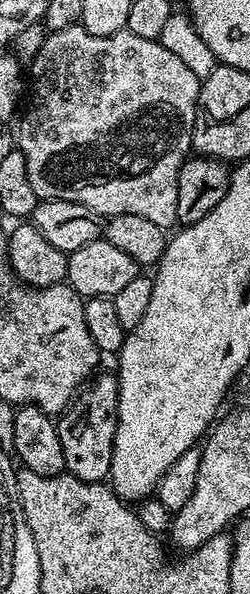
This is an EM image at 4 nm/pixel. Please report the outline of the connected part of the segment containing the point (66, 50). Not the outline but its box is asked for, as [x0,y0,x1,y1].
[16,24,200,230]

